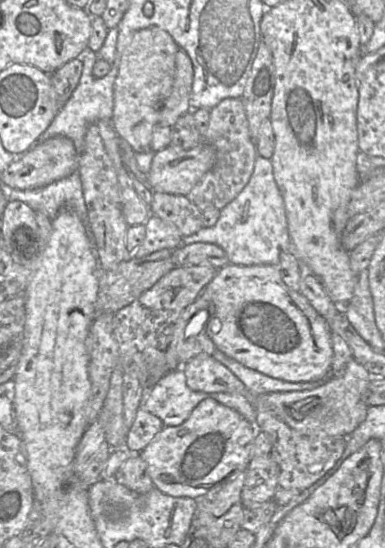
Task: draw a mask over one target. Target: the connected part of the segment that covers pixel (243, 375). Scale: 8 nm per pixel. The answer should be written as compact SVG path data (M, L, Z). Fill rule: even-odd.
M214 352L212 355L217 361L226 366L244 384L246 389L254 395L274 392L294 392L312 390L322 386L332 376L329 372L322 378L310 382L287 382L264 375L247 368L236 360L229 358L223 352Z

